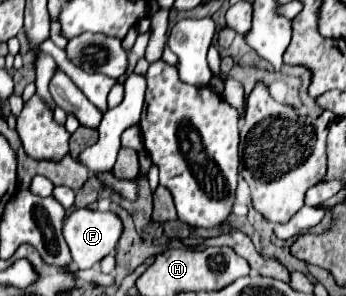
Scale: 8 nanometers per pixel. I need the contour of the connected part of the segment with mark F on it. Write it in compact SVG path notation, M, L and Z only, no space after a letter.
M75 208L63 224L63 236L65 242L71 250L73 262L79 270L87 270L93 268L95 264L99 264L99 260L103 256L107 256L109 252L113 252L119 236L123 232L123 224L119 220L117 214L113 212L99 212L99 210L91 210L91 208Z

